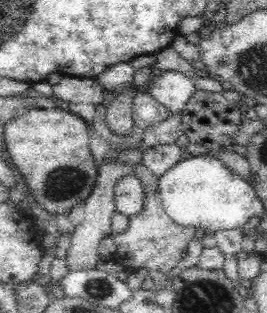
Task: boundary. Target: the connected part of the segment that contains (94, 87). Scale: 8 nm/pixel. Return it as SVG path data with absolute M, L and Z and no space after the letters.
M63 76L55 85L50 85L52 95L70 103L102 104L104 88L97 80L81 77Z

